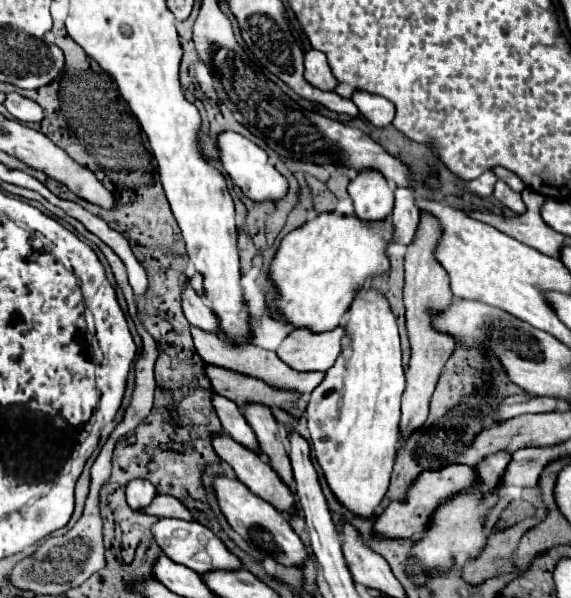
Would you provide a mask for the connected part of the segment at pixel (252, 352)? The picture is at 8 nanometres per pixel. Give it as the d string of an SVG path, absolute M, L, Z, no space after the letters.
M191 327L191 335L193 335L195 351L203 357L205 363L215 365L215 367L223 367L223 369L229 369L229 371L235 371L235 373L241 373L241 375L261 379L267 385L273 385L277 389L289 389L289 391L297 391L297 393L311 393L311 389L315 389L315 385L319 385L319 381L323 379L323 373L299 373L299 371L283 365L283 361L277 357L275 351L255 347L253 343L235 345L229 339L221 339L221 337L215 337L211 333L203 333L195 327Z

